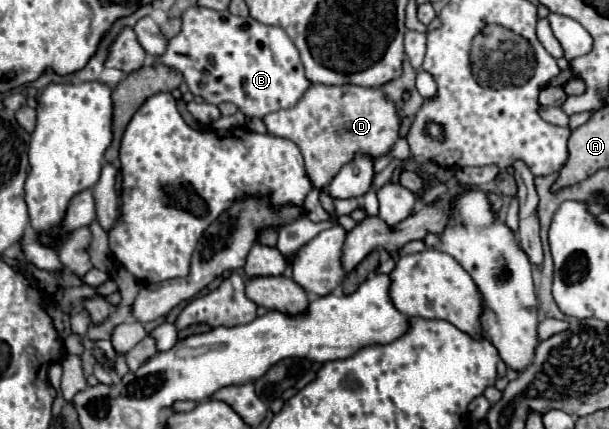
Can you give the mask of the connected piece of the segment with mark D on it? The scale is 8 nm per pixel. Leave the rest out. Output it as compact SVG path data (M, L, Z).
M311 84L297 106L271 112L263 122L269 134L293 140L299 146L305 158L307 176L315 188L327 186L333 176L337 176L337 172L357 156L357 152L365 152L371 160L391 152L399 140L401 128L399 110L383 90L355 84Z

